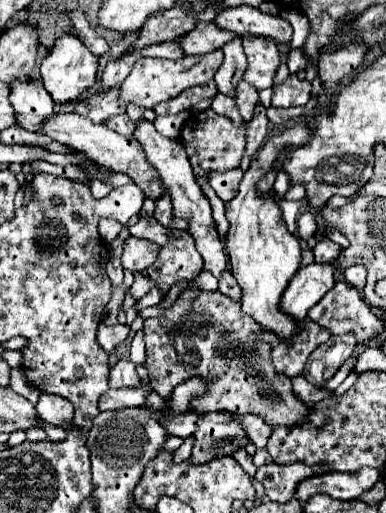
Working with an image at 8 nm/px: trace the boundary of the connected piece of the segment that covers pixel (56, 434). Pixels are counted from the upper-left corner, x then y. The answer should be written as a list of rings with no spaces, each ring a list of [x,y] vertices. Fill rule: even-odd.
[[[41,418],[38,421],[39,425],[44,427],[44,430],[48,434],[48,439],[51,441],[63,441],[66,439],[66,433],[63,428],[56,427],[42,420]]]

